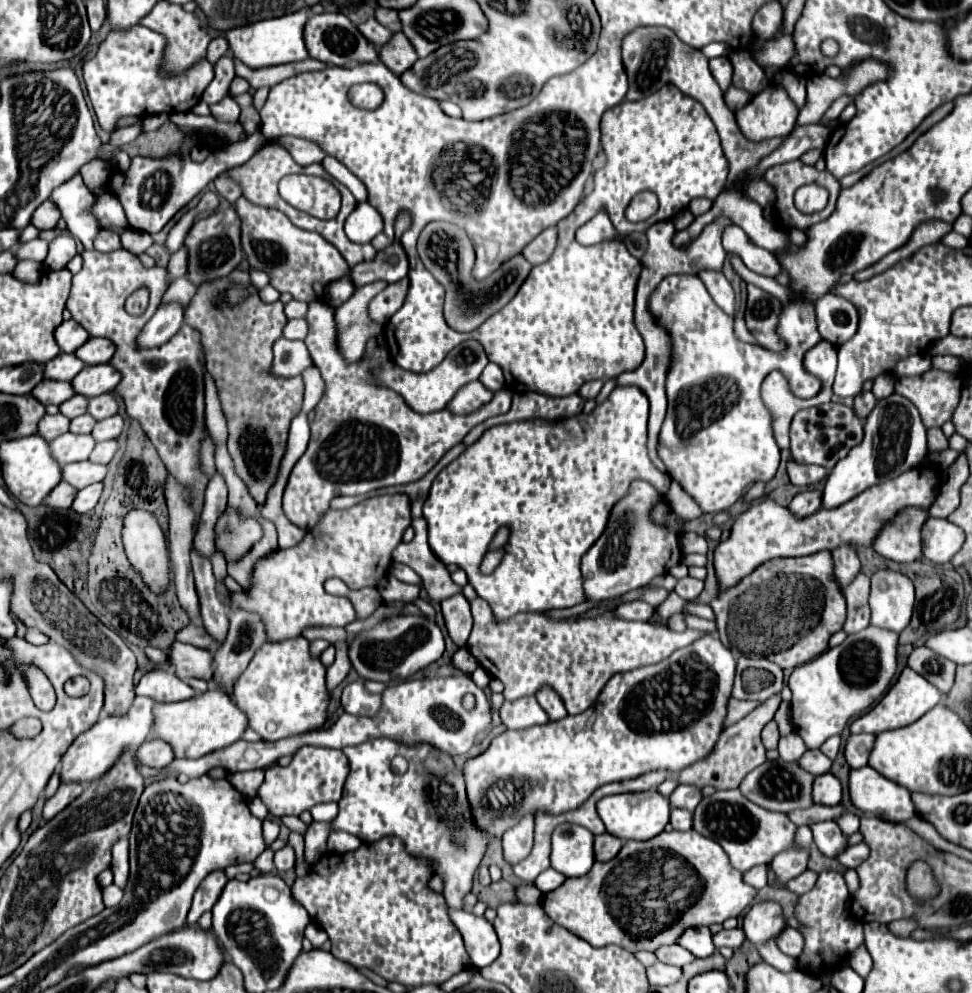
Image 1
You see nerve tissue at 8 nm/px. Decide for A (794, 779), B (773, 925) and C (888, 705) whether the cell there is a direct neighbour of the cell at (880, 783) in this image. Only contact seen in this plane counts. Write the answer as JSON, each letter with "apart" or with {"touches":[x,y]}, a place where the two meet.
{"A":"apart","B":"apart","C":"apart"}

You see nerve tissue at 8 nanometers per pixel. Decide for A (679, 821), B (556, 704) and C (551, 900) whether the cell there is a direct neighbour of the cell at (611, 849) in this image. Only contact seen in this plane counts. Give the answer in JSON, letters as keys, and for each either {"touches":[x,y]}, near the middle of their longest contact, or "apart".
{"A":"apart","B":"apart","C":{"touches":[614,857]}}

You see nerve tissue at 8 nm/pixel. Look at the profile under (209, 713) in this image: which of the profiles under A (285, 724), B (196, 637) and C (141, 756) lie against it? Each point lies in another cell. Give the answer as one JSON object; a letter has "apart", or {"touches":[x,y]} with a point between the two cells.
{"A":{"touches":[241,709]},"B":"apart","C":{"touches":[168,745]}}

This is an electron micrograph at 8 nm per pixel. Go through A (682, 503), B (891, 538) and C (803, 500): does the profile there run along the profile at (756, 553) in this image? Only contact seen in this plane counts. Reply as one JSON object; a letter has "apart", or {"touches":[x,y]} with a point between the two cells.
{"A":"apart","B":{"touches":[892,518]},"C":{"touches":[801,516]}}

